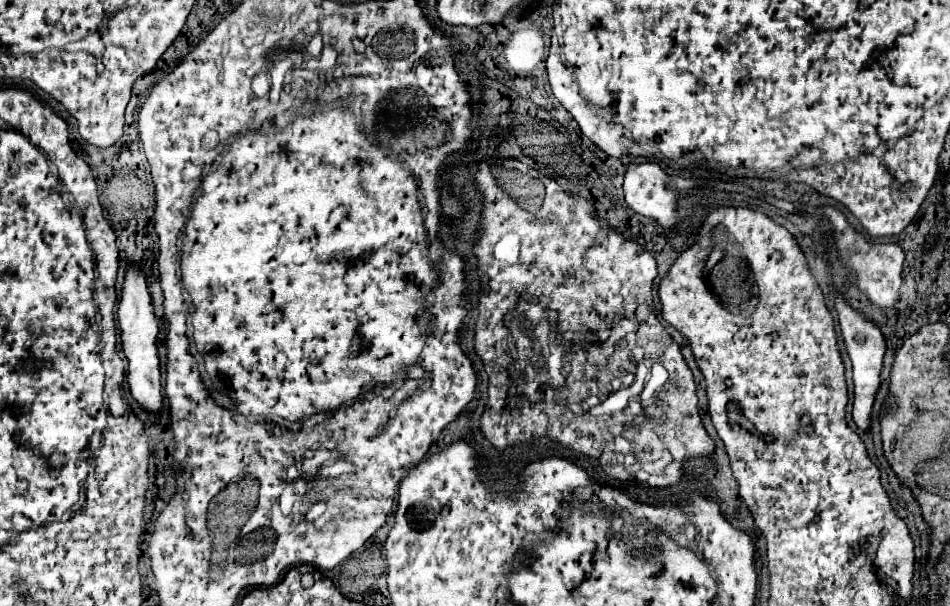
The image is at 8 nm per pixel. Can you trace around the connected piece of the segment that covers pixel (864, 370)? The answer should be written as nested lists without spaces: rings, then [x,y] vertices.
[[[835,294],[835,308],[839,312],[839,326],[843,332],[843,342],[847,348],[847,354],[853,362],[853,382],[855,382],[855,404],[853,404],[853,420],[861,430],[869,428],[869,418],[871,418],[871,408],[873,408],[873,400],[879,388],[879,374],[881,374],[881,366],[883,366],[883,354],[885,354],[885,340],[881,330],[865,320],[863,314],[859,314],[857,310],[853,310],[845,298],[841,294]]]

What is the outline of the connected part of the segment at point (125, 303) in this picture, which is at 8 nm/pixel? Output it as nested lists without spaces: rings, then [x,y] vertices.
[[[127,262],[125,268],[125,280],[121,290],[121,302],[117,310],[117,320],[121,328],[121,340],[123,340],[123,352],[129,360],[129,388],[131,394],[141,406],[149,412],[161,410],[161,372],[159,372],[159,356],[157,356],[157,318],[151,304],[151,294],[147,290],[145,272],[133,264]]]

